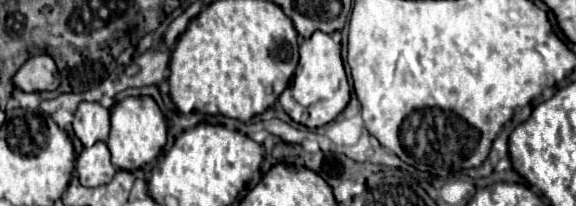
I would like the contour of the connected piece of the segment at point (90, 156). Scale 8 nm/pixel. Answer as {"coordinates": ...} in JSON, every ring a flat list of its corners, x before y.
{"coordinates":[[97,141,97,145,85,149,77,157,77,173,81,185,85,187,107,185,113,179,117,169,111,163,111,153,103,141]]}

